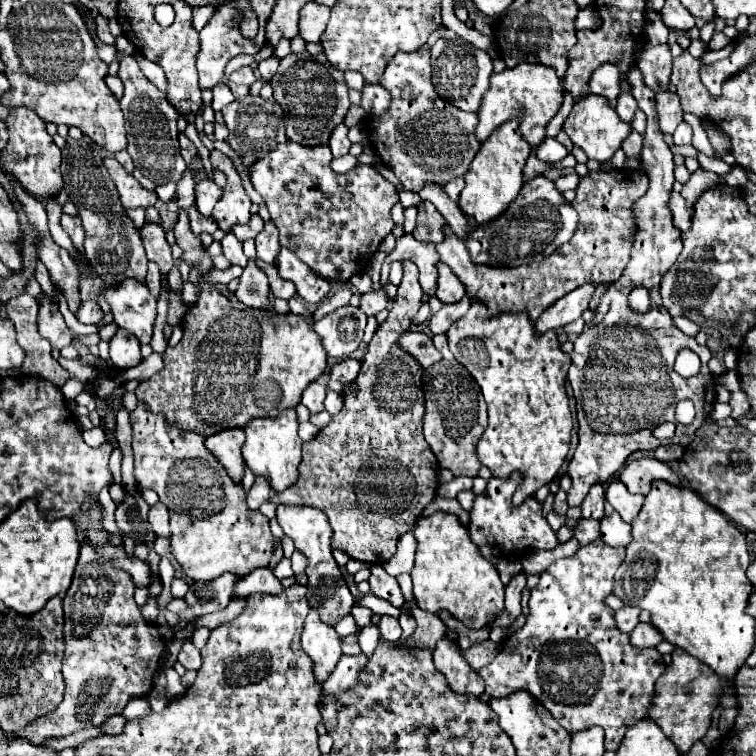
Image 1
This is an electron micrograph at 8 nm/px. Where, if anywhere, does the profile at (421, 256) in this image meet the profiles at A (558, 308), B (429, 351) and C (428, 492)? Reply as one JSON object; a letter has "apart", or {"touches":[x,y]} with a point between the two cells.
{"A":"apart","B":"apart","C":{"touches":[418,273]}}

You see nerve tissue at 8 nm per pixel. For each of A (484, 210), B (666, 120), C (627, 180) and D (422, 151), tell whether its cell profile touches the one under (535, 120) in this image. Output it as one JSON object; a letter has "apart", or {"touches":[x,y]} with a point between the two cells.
{"A":{"touches":[517,130]},"B":"apart","C":"apart","D":{"touches":[474,129]}}

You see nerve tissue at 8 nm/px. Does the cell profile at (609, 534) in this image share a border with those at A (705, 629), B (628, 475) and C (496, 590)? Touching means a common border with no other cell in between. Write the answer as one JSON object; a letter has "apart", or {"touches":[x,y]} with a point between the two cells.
{"A":{"touches":[631,534]},"B":"apart","C":"apart"}

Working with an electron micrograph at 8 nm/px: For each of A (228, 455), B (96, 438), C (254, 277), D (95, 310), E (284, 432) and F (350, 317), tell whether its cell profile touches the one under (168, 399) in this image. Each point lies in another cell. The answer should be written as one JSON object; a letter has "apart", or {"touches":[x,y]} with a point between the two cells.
{"A":{"touches":[224,429]},"B":"apart","C":{"touches":[249,305]},"D":"apart","E":{"touches":[270,417]},"F":{"touches":[321,339]}}

